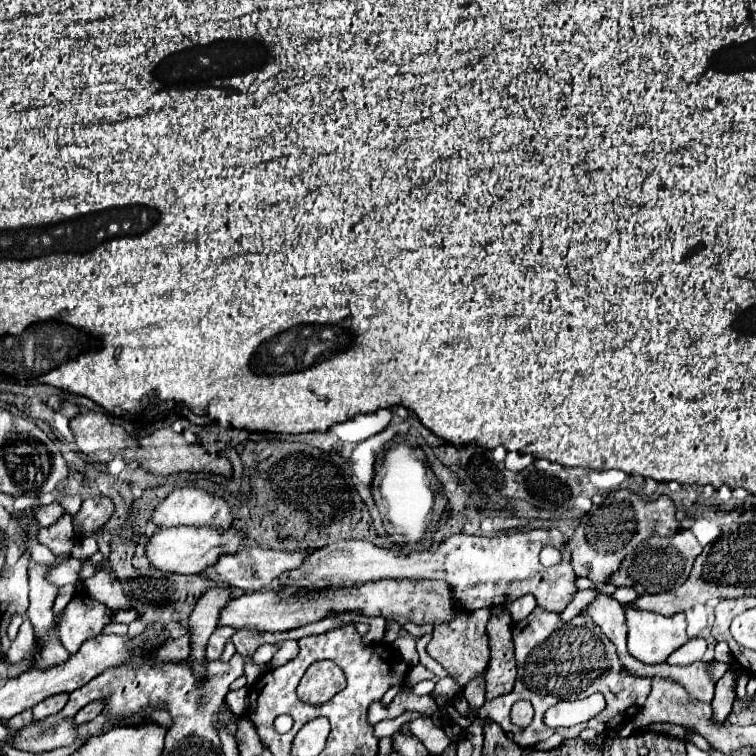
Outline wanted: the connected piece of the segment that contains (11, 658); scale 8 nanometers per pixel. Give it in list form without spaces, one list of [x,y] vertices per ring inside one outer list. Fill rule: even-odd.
[[[29,619],[23,621],[23,625],[19,627],[19,633],[15,637],[15,641],[11,643],[11,647],[7,649],[7,663],[17,663],[19,659],[27,657],[31,651],[35,649],[35,635],[33,635],[33,625]]]

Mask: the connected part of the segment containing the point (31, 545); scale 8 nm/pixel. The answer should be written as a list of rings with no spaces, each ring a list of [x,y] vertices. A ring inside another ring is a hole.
[[[26,538],[26,550],[30,553],[31,558],[36,563],[43,565],[53,565],[55,563],[55,556],[44,545],[38,543],[36,539]]]

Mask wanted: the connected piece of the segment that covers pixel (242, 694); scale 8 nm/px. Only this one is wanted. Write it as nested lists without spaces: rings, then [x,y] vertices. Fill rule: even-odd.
[[[243,687],[239,690],[229,691],[225,697],[225,703],[235,711],[235,715],[243,715],[249,706],[249,689]]]

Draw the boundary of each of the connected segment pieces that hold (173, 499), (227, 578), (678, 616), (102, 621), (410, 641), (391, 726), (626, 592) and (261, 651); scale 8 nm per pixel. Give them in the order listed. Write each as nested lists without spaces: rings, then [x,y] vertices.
[[[179,487],[165,501],[161,501],[151,513],[151,521],[157,527],[179,525],[215,525],[229,527],[233,513],[229,503],[205,487]]]
[[[247,547],[239,555],[223,555],[223,557],[219,557],[219,561],[215,565],[207,567],[205,573],[213,581],[223,581],[223,583],[229,583],[231,587],[253,593],[253,591],[261,591],[263,587],[267,587],[281,573],[289,573],[289,571],[297,569],[307,559],[307,555],[309,555],[307,549],[275,551],[275,549],[263,549],[263,547]]]
[[[623,605],[625,611],[625,619],[627,619],[627,649],[629,653],[643,661],[643,663],[663,663],[667,659],[667,655],[671,655],[671,651],[675,651],[675,647],[681,647],[687,641],[687,621],[685,621],[685,613],[675,613],[671,617],[665,617],[661,613],[653,613],[653,611],[643,611],[631,605]]]
[[[75,595],[69,601],[67,611],[61,613],[61,621],[57,625],[59,639],[69,653],[75,653],[83,641],[99,635],[107,623],[111,623],[109,607],[89,595]]]
[[[403,627],[398,634],[397,639],[392,643],[392,646],[396,648],[401,657],[412,666],[419,664],[419,655],[416,651],[416,642],[419,638],[408,634]]]
[[[406,711],[399,717],[395,719],[385,719],[375,724],[374,727],[374,735],[381,739],[383,737],[392,736],[394,733],[399,731],[403,724],[407,722],[413,721],[417,717],[420,717],[422,714],[417,712]]]
[[[620,587],[616,590],[612,597],[619,601],[620,604],[626,604],[636,600],[639,595],[633,587]]]
[[[261,645],[253,655],[249,655],[249,661],[256,664],[267,664],[275,655],[275,651],[277,651],[275,645]]]

